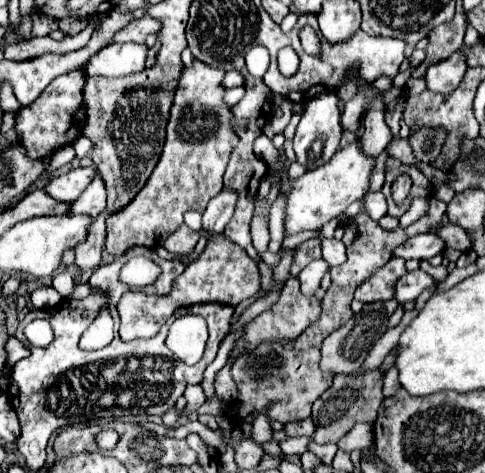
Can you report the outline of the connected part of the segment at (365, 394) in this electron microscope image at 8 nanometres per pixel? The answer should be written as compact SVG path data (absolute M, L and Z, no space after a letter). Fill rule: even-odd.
M368 372L368 374L354 374L354 376L336 376L334 384L320 400L316 400L314 410L312 410L312 420L316 424L316 434L314 442L316 444L328 444L328 442L338 442L354 424L358 422L374 422L378 408L384 400L382 396L382 374L380 372ZM342 392L348 394L340 394ZM372 392L374 392L374 410L372 410Z

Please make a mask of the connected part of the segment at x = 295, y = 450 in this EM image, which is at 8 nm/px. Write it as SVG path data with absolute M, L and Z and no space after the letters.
M286 438L284 442L280 442L282 450L286 456L290 454L304 454L308 450L308 444L312 442L312 438Z

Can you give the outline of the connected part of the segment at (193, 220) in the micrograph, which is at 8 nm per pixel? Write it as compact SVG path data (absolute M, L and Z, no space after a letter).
M189 210L184 214L184 223L192 230L198 232L202 229L202 213L194 210Z

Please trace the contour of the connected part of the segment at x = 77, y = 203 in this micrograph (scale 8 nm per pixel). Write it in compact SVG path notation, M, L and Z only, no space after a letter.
M96 176L88 184L88 188L70 204L68 216L78 216L78 214L96 216L98 212L104 212L104 200L106 200L106 188L104 182L100 182L100 178Z

